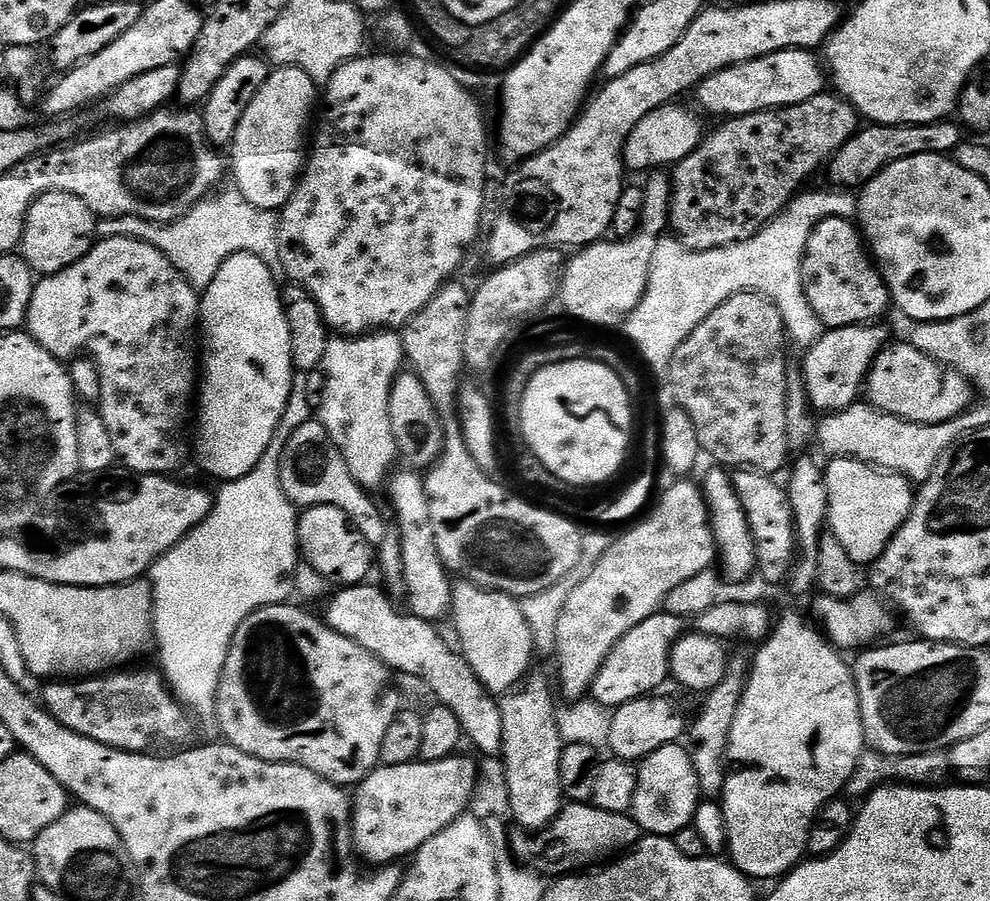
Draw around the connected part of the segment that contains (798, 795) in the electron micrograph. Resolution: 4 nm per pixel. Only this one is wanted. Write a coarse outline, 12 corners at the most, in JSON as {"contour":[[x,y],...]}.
{"contour":[[773,623],[718,797],[732,867],[783,878],[866,751],[853,669]]}

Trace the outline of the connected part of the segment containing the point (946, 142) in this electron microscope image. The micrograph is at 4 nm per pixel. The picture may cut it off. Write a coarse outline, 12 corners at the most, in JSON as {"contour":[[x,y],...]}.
{"contour":[[951,119],[861,127],[827,169],[840,190],[887,164],[948,156],[962,143]]}

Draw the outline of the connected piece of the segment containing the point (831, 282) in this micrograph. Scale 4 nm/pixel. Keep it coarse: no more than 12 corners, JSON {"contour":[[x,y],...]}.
{"contour":[[852,220],[806,242],[802,286],[825,329],[871,324],[886,282]]}

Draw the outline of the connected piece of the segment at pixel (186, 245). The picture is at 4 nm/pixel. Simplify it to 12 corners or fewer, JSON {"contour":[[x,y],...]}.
{"contour":[[235,186],[173,224],[104,218],[96,235],[154,246],[200,294],[239,252],[284,276],[277,213]]}

